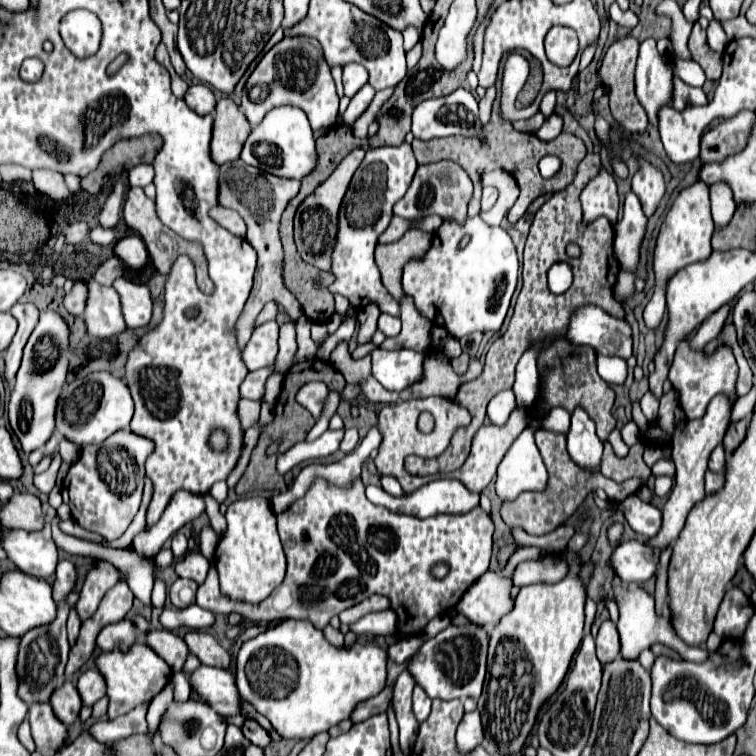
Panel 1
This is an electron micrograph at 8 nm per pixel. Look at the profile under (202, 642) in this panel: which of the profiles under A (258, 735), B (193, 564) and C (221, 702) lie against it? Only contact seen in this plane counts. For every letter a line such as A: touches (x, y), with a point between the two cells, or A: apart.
A: apart
B: apart
C: touches (214, 667)

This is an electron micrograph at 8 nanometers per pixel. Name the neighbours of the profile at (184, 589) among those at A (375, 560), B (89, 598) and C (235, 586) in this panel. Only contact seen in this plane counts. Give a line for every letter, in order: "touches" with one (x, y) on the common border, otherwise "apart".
A: touches (195, 593)
B: apart
C: apart

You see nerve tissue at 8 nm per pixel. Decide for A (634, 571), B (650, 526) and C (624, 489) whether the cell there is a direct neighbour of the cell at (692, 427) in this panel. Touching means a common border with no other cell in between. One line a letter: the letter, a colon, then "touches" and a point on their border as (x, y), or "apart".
A: touches (650, 547)
B: touches (659, 528)
C: apart

